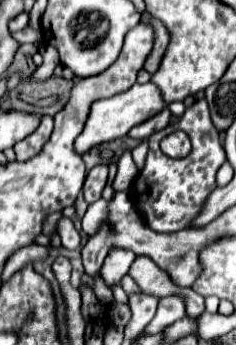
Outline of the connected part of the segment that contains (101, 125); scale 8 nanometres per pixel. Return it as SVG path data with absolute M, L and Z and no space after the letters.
M149 81L145 85L135 83L131 89L127 89L123 93L117 93L117 95L113 95L109 99L99 99L99 103L93 103L93 107L91 107L91 115L87 117L85 129L75 141L75 149L83 155L85 151L89 151L95 145L101 145L101 143L107 143L107 141L119 139L119 137L125 137L131 127L143 123L145 119L151 119L153 115L157 115L165 107L167 105L163 101L161 89L153 81Z

